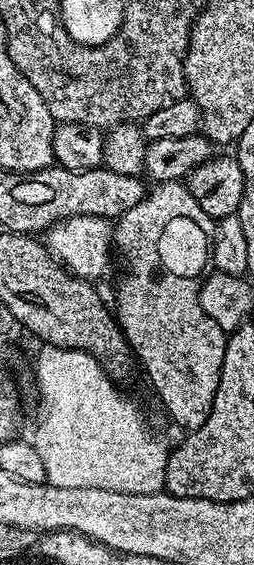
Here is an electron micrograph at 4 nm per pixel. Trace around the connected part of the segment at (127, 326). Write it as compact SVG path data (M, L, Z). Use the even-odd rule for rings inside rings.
M182 182L178 183L156 183L144 194L143 200L133 209L129 209L124 215L119 216L113 223L113 247L123 258L123 267L127 272L123 275L123 280L119 283L119 288L115 291L115 307L113 303L113 314L119 324L119 330L123 332L123 338L127 341L127 346L137 358L143 362L143 371L147 374L149 382L155 386L155 391L159 394L159 399L163 402L163 407L167 410L167 415L179 427L184 427L184 432L190 433L197 430L201 425L205 425L205 417L209 417L209 409L213 409L213 397L217 393L217 385L221 377L221 365L225 361L225 345L227 344L228 332L213 321L205 313L205 309L199 300L199 290L203 288L203 278L208 274L211 267L211 232L213 230L213 220L209 218L201 209L201 205L189 193L189 189Z

